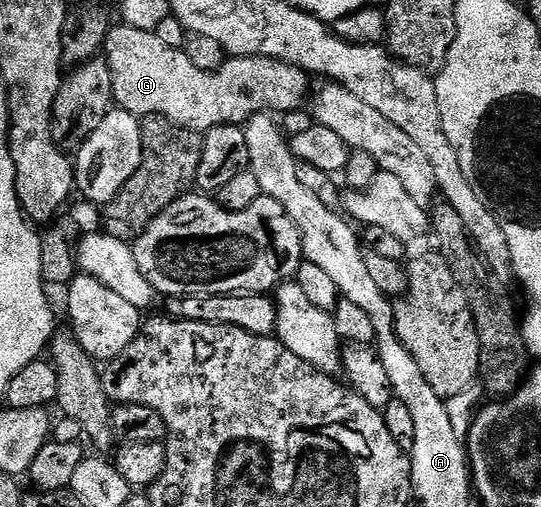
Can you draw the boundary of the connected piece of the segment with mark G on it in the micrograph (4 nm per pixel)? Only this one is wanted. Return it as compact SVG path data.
M124 23L114 24L110 28L103 56L111 69L113 99L120 108L133 113L138 119L165 117L179 127L193 129L202 135L220 125L244 126L245 122L257 113L270 115L290 113L292 109L302 108L311 93L310 74L298 66L293 66L291 62L276 61L266 57L229 57L218 69L203 71L195 67L191 59L187 59L184 49L167 47L167 43L157 38L156 32L131 27Z

